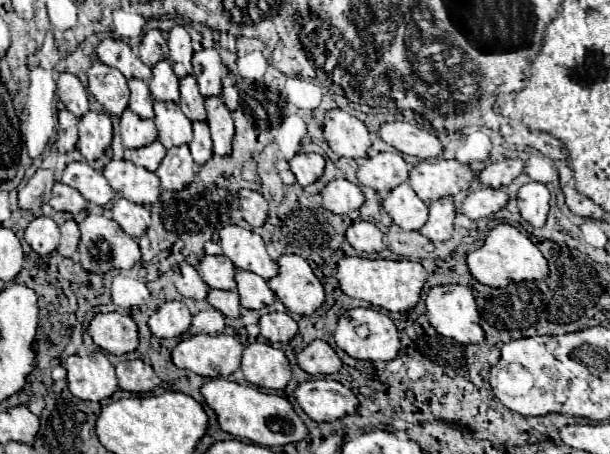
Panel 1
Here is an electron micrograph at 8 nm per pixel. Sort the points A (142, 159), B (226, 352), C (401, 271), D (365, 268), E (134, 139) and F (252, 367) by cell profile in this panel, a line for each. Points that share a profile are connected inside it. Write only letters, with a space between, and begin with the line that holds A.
A
B
C D
E
F

